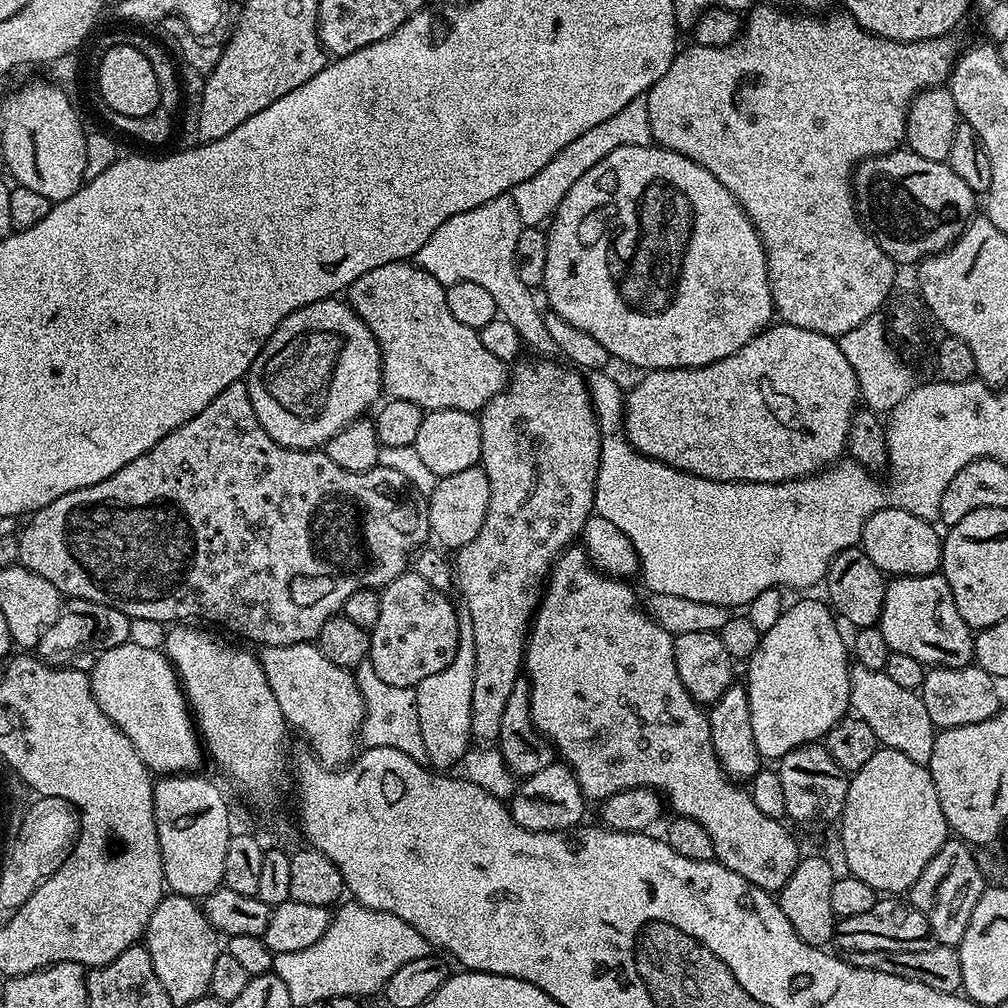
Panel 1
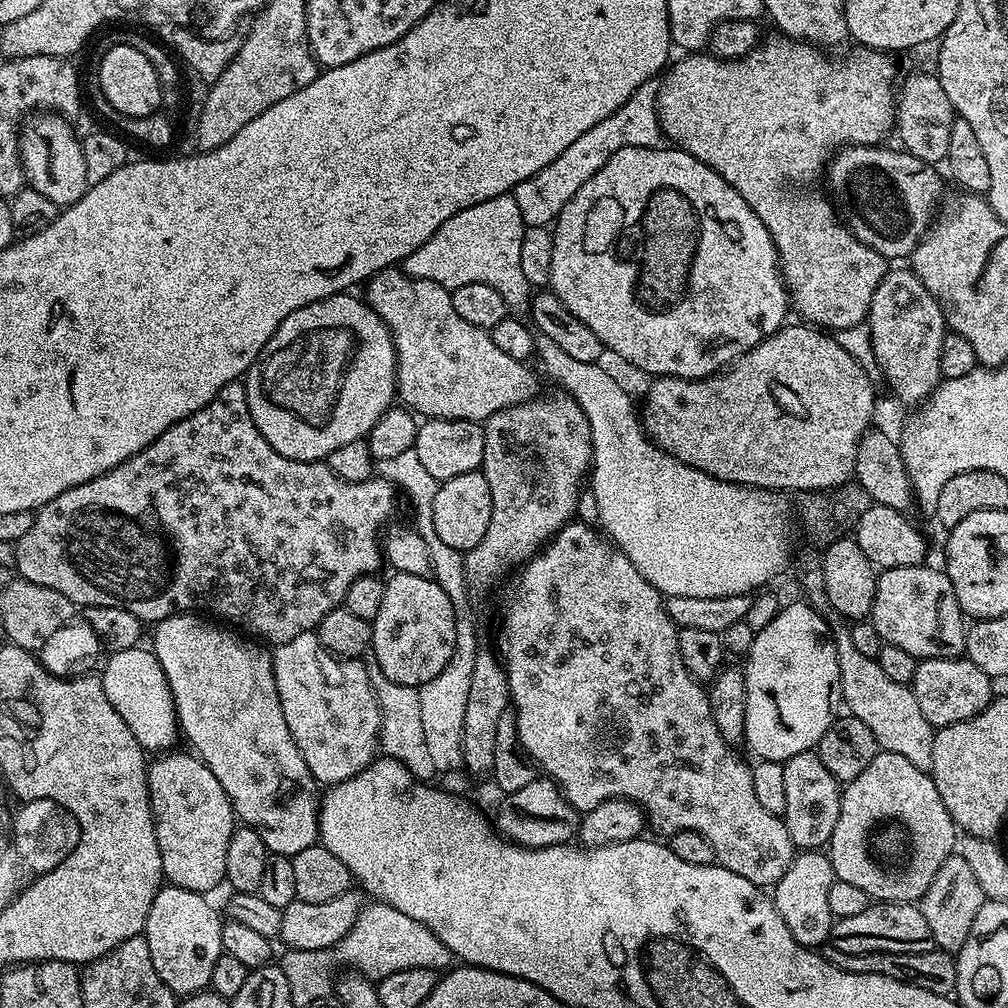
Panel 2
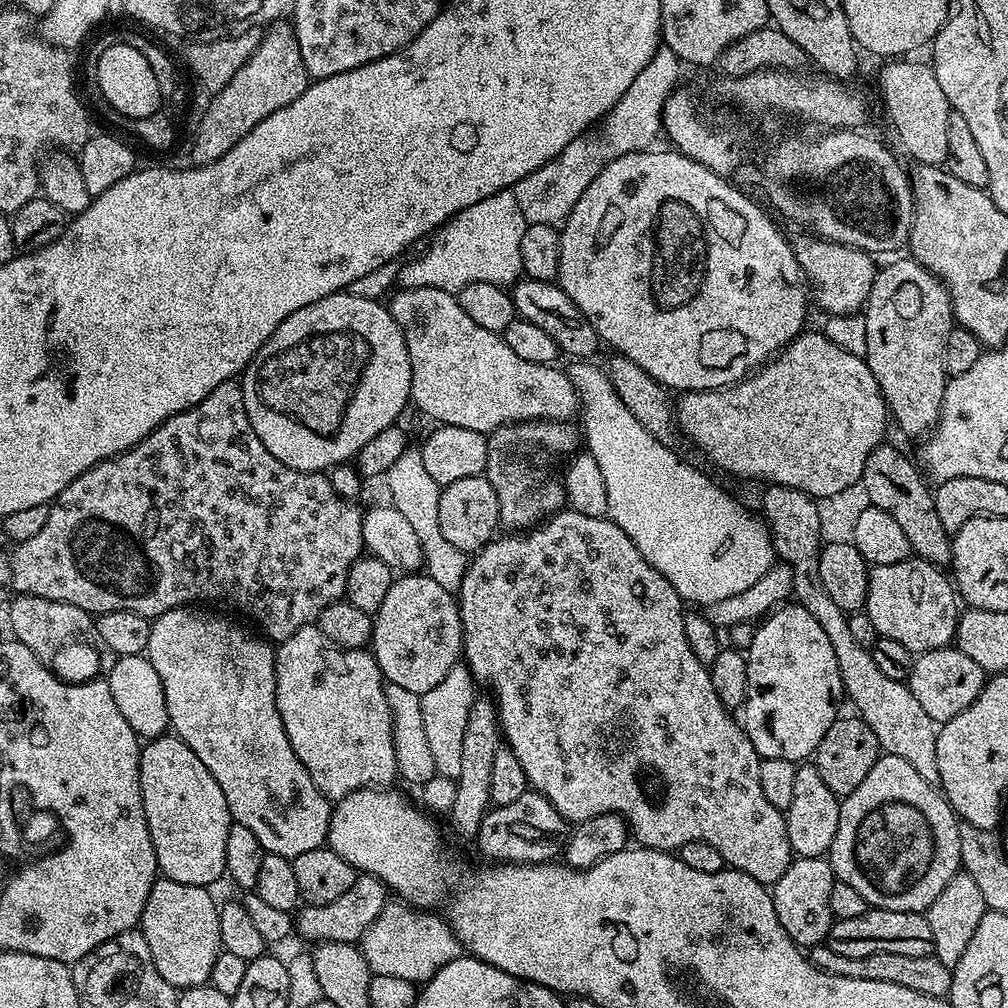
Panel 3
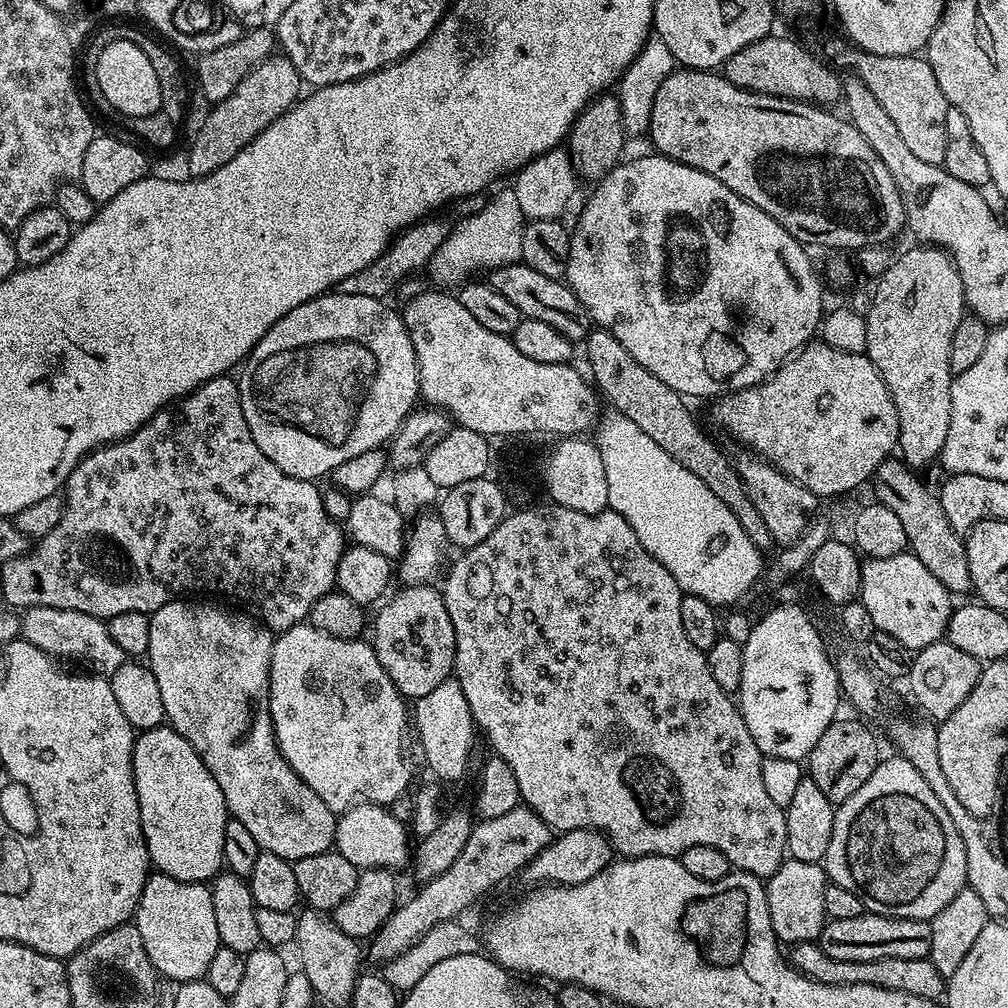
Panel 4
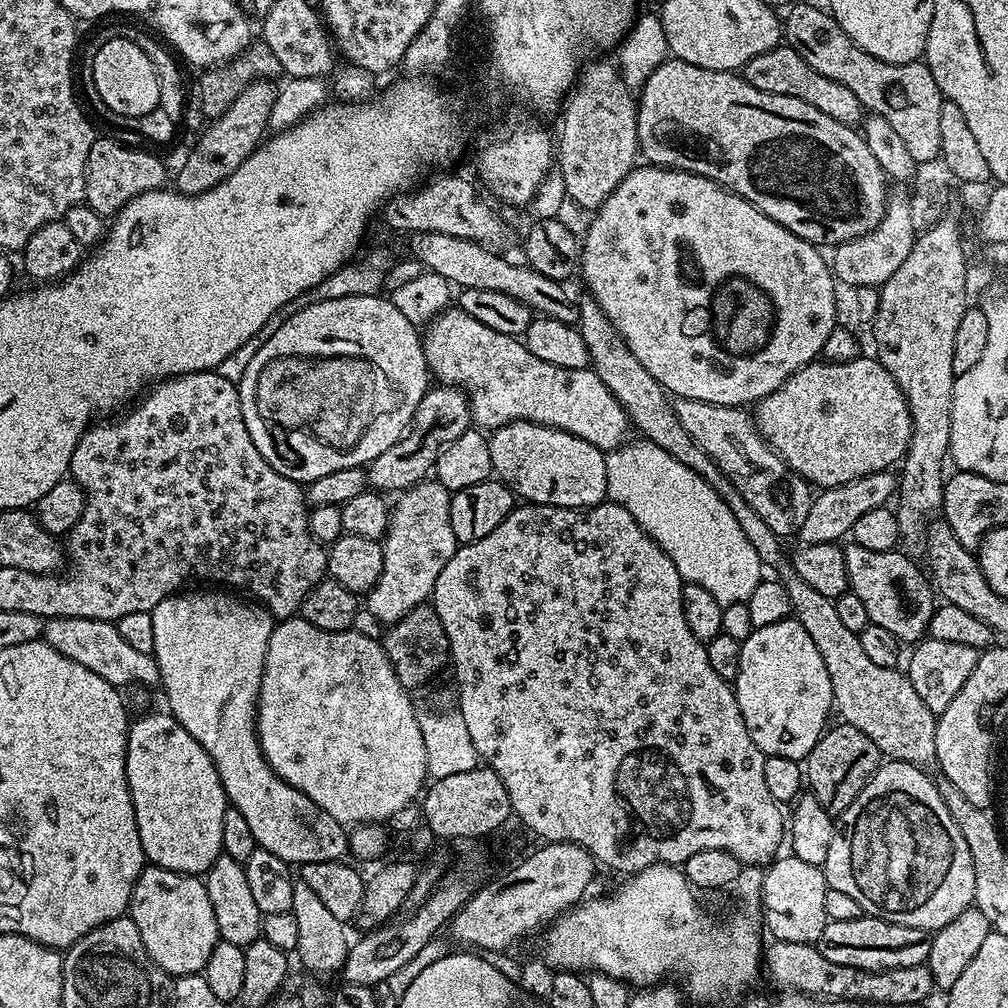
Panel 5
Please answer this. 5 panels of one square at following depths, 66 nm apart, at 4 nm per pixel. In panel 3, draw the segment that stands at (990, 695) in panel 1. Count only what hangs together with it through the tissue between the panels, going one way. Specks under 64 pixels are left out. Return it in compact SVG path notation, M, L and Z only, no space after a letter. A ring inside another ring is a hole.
M949 646L919 653L906 683L914 698L918 698L922 710L926 710L926 714L930 714L930 718L941 725L954 718L954 714L962 714L962 710L966 710L966 706L978 698L986 683L986 673L978 662L962 654L962 650Z

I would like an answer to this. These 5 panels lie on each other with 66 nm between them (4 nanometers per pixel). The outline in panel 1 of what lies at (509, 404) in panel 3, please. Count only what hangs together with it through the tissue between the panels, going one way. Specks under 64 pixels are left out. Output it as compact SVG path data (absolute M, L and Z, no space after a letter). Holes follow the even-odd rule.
M402 260L390 262L386 266L374 266L374 270L366 270L366 274L362 274L362 278L358 278L348 287L346 300L347 303L352 305L353 310L358 314L358 318L362 318L362 322L366 322L366 326L370 326L370 330L378 342L380 361L382 362L382 388L391 399L414 402L419 408L430 412L434 410L466 410L467 412L479 413L499 392L505 391L510 375L509 365L503 364L498 357L490 354L490 350L486 350L486 346L482 346L482 338L477 329L462 326L462 322L458 322L458 318L454 318L454 314L450 314L450 306L446 306L445 285L439 284L433 276L426 274L424 268Z

